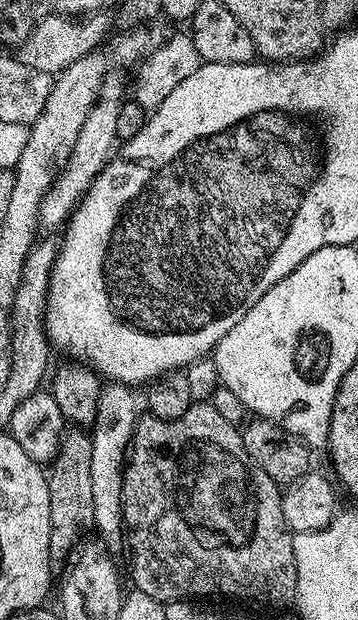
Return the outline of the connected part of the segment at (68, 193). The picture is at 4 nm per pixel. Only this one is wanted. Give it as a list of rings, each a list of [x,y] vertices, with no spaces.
[[[114,77],[108,78],[99,91],[94,107],[85,117],[81,133],[77,133],[77,141],[71,146],[71,152],[67,154],[55,182],[51,184],[41,201],[39,227],[47,230],[44,232],[53,233],[51,231],[57,227],[64,226],[71,212],[78,206],[79,200],[91,188],[91,182],[95,180],[96,175],[103,172],[103,166],[112,158],[117,147],[115,138],[119,135],[119,110],[122,107],[123,87]]]

